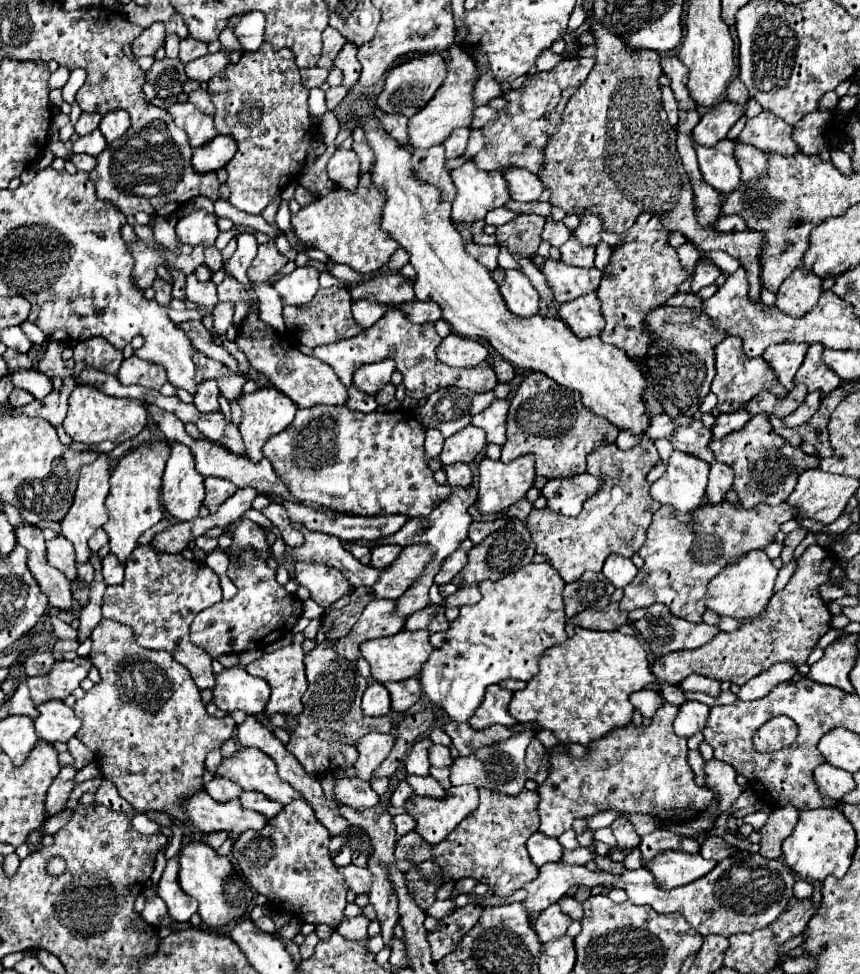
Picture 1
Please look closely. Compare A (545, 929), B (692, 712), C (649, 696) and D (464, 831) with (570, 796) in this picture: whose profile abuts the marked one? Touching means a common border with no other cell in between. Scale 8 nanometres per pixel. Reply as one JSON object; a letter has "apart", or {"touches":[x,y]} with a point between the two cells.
{"A":"apart","B":{"touches":[673,728]},"C":{"touches":[657,708]},"D":{"touches":[537,810]}}

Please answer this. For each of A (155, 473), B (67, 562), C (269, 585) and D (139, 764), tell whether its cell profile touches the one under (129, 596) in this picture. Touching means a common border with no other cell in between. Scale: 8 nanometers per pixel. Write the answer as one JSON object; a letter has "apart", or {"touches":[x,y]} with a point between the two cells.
{"A":{"touches":[129,554]},"B":"apart","C":{"touches":[191,624]},"D":{"touches":[156,649]}}

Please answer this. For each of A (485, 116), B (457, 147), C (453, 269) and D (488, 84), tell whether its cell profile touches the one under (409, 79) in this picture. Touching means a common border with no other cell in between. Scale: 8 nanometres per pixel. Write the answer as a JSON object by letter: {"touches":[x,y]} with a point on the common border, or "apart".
{"A":"apart","B":"apart","C":{"touches":[377,104]},"D":"apart"}

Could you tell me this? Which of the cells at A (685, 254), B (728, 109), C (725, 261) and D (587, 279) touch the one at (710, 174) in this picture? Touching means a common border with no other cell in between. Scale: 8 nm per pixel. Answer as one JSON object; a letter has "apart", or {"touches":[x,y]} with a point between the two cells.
{"A":"apart","B":{"touches":[710,147]},"C":"apart","D":"apart"}

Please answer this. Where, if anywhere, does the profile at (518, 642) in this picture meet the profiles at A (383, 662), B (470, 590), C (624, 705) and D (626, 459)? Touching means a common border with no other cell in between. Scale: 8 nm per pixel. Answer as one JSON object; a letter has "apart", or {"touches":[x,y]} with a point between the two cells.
{"A":{"touches":[429,654]},"B":{"touches":[475,602]},"C":{"touches":[542,653]},"D":{"touches":[558,573]}}

